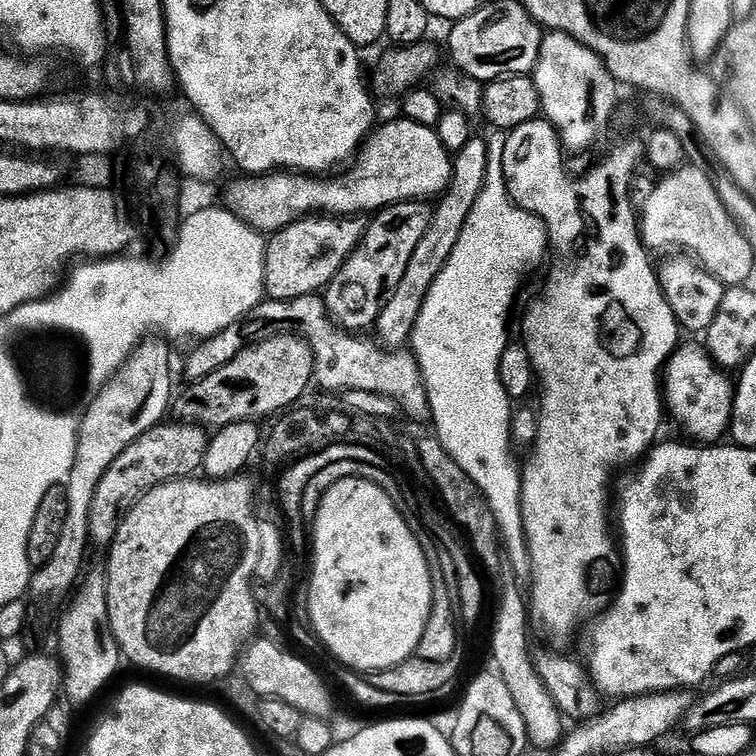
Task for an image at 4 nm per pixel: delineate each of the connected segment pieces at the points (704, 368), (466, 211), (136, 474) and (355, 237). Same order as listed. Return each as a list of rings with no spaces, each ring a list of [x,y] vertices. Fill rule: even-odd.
[[[683,343],[669,357],[662,378],[662,398],[665,409],[668,410],[673,420],[690,436],[698,439],[695,441],[704,444],[717,443],[723,435],[727,435],[732,422],[733,402],[735,400],[735,387],[730,382],[728,375],[711,355],[700,345]]]
[[[473,138],[452,156],[452,177],[448,188],[439,197],[440,205],[435,205],[430,226],[426,234],[422,234],[422,242],[414,246],[414,254],[410,254],[410,262],[406,262],[406,274],[402,274],[402,282],[398,282],[398,286],[388,297],[382,314],[374,325],[374,332],[381,336],[379,339],[389,349],[399,349],[411,341],[418,314],[426,302],[426,294],[430,294],[430,286],[434,286],[438,274],[442,274],[450,254],[454,254],[454,246],[458,246],[458,238],[462,238],[462,226],[466,226],[466,218],[470,218],[470,210],[474,210],[478,194],[482,194],[487,161],[488,142],[484,138]]]
[[[161,422],[155,428],[142,433],[119,454],[102,476],[89,515],[89,534],[93,545],[111,545],[120,529],[121,519],[151,488],[169,484],[171,480],[183,480],[203,469],[208,453],[209,433],[198,424],[168,423]]]
[[[360,214],[351,217],[303,217],[273,233],[264,252],[265,295],[272,300],[309,296],[332,283],[348,256],[360,244],[368,222]]]

